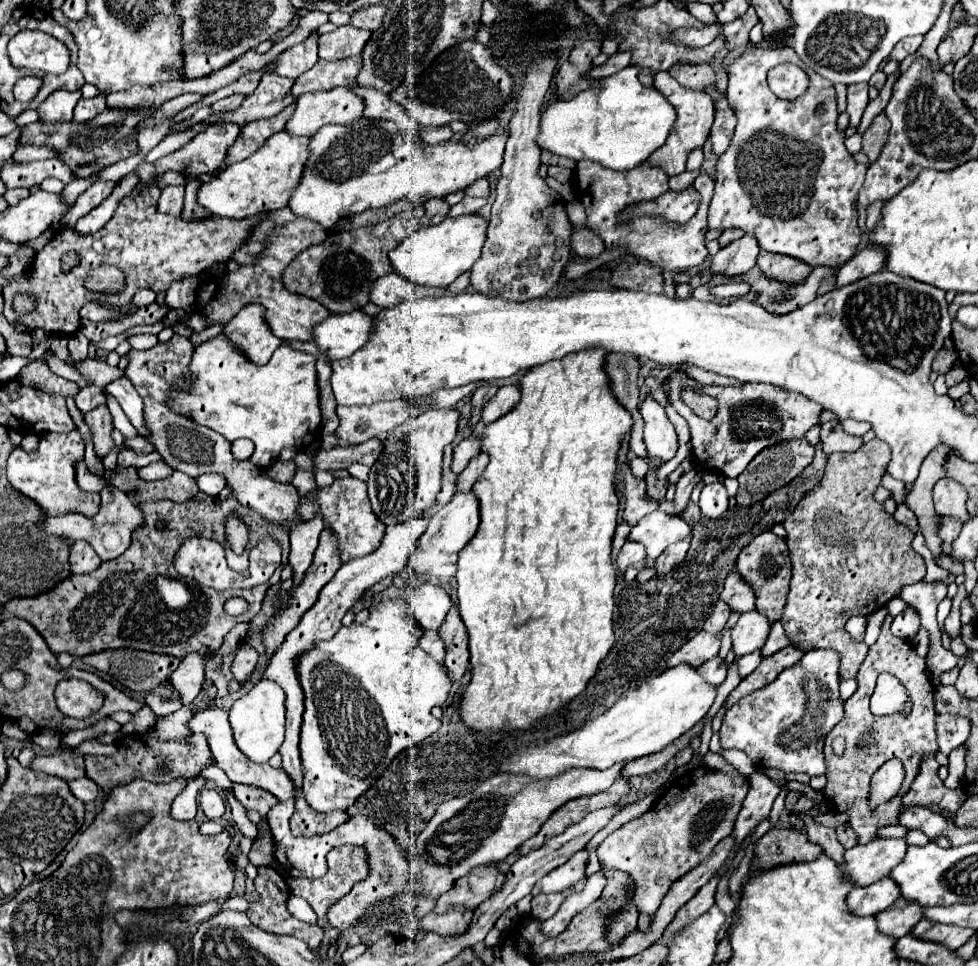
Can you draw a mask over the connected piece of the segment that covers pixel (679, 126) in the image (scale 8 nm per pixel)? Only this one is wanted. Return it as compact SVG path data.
M659 72L655 76L653 86L661 94L665 94L665 98L671 102L671 106L677 112L677 120L673 124L673 130L671 130L667 142L649 158L649 162L661 166L667 172L667 176L677 176L677 174L685 172L685 162L687 162L689 152L695 148L701 148L709 136L709 130L713 124L713 100L701 90L691 90L691 88L681 86L677 80L673 80L669 76L669 72Z

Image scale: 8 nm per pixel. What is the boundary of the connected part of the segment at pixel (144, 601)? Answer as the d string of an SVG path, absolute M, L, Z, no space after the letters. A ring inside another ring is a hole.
M199 492L197 498L185 504L171 504L169 500L141 504L141 512L145 516L145 528L141 528L141 532L133 536L133 544L119 558L103 562L95 572L73 574L47 594L35 598L11 600L5 606L5 614L23 618L29 624L33 624L37 632L45 638L51 652L55 654L69 652L73 656L85 656L109 648L135 648L135 650L147 650L157 654L171 654L179 660L183 660L191 652L197 652L203 658L215 654L221 648L223 638L235 624L251 622L257 616L257 612L261 610L261 600L265 596L265 590L271 584L279 582L281 568L287 564L289 532L285 532L277 524L271 524L269 520L263 520L259 512L239 506L233 498L227 500L209 498L203 496L203 492ZM231 514L237 514L247 524L251 546L263 534L269 532L279 540L283 548L281 568L263 586L243 590L241 594L217 594L217 590L213 588L193 586L189 588L191 602L187 608L179 608L179 610L167 608L155 588L155 576L161 574L167 578L177 578L173 558L181 542L187 540L189 536L205 536L211 540L227 542L225 520ZM157 522L165 522L165 526L159 530L155 526ZM231 596L245 598L249 602L249 610L243 612L241 616L227 616L223 606Z

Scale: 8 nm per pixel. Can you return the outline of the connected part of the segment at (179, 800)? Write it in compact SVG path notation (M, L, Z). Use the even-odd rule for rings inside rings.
M197 778L185 786L185 790L173 800L171 804L171 818L173 820L193 820L197 814L197 796L205 786L205 778Z

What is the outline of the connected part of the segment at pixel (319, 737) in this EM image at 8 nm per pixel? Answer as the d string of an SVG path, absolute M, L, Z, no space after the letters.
M383 598L375 608L369 608L365 624L353 622L351 626L341 626L331 640L317 642L315 648L297 658L295 670L305 694L299 742L305 772L303 794L313 810L347 810L385 772L399 752L421 744L439 730L441 720L431 716L431 708L447 700L451 678L439 662L419 648L421 636L423 630L409 612L409 600Z

